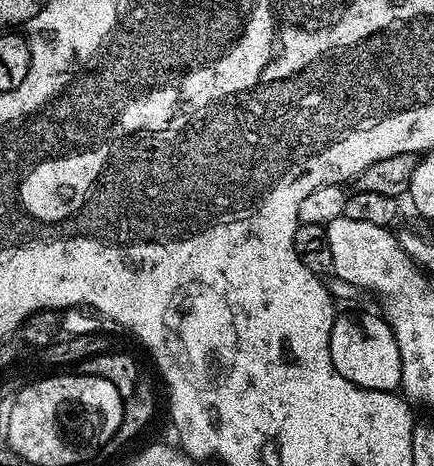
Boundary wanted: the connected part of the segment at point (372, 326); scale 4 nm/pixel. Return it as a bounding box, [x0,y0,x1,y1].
[329,312,401,393]

